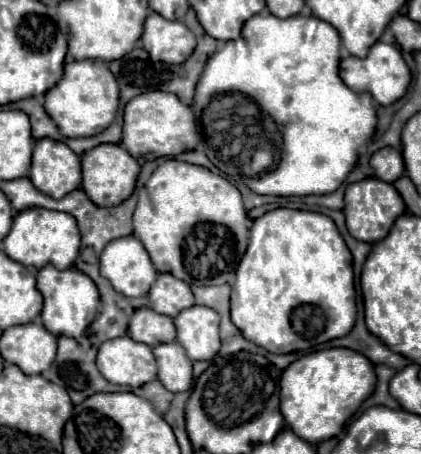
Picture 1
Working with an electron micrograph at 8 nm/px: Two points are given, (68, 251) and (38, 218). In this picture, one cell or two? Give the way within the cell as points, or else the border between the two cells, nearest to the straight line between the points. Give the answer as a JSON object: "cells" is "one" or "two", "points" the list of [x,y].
{"cells":"one","points":[[60,228]]}

